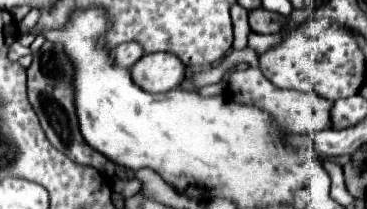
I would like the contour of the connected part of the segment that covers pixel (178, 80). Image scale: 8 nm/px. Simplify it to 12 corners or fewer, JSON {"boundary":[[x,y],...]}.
{"boundary":[[173,53],[143,55],[131,77],[149,93],[183,83],[185,65]]}

